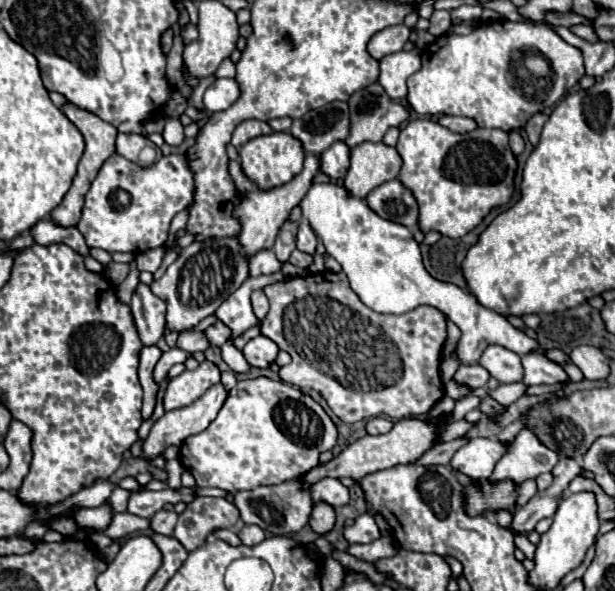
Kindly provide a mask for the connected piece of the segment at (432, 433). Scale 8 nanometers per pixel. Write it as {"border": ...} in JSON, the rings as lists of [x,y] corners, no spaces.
{"border":[[[450,413],[440,415],[438,419],[418,419],[418,417],[408,417],[408,419],[400,419],[394,423],[390,433],[384,435],[366,435],[354,443],[350,443],[338,457],[334,457],[330,463],[326,465],[318,465],[314,467],[314,471],[308,471],[304,475],[304,485],[308,487],[310,483],[322,479],[322,477],[350,477],[354,481],[360,481],[362,477],[374,473],[374,471],[382,471],[382,469],[390,469],[396,467],[400,463],[414,463],[418,461],[428,449],[432,449],[438,443],[438,433],[442,431],[446,419],[450,417]]]}

